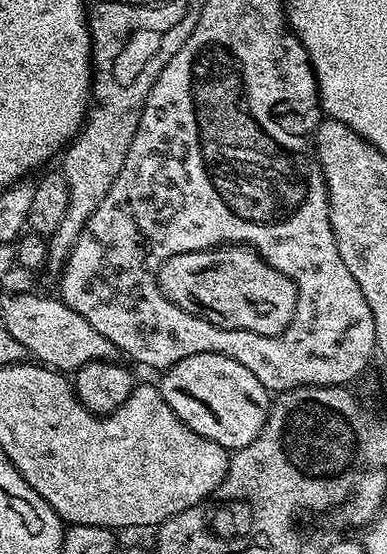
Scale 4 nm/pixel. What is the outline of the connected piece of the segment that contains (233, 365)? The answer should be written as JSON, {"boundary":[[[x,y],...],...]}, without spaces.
{"boundary":[[[202,352],[193,354],[193,358],[181,358],[181,362],[166,369],[162,376],[163,381],[158,381],[157,384],[159,393],[165,398],[169,410],[173,410],[173,414],[177,414],[177,418],[181,418],[181,422],[185,422],[189,430],[217,442],[228,450],[249,446],[249,442],[253,442],[253,438],[261,434],[267,421],[267,412],[273,403],[273,396],[265,386],[261,386],[261,382],[257,382],[257,378],[253,378],[253,374],[249,374],[249,370],[245,370],[245,366],[241,366],[241,362],[225,354]]]}

